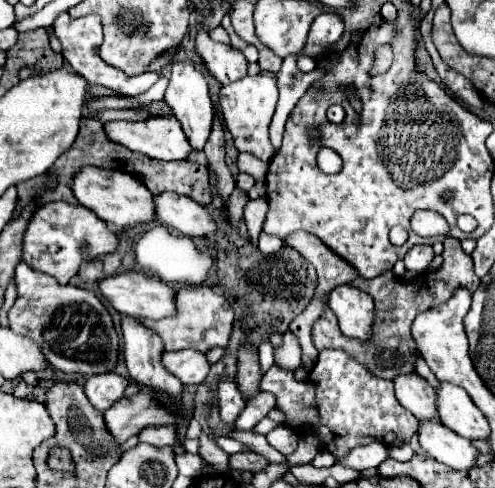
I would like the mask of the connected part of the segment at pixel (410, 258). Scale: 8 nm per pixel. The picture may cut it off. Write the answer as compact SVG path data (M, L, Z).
M415 246L413 250L409 250L403 258L405 268L413 270L413 272L425 272L425 268L429 266L433 258L433 248L431 246Z

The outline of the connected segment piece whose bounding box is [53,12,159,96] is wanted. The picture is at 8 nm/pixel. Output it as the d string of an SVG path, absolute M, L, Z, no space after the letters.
M67 12L57 16L57 20L53 22L55 26L55 34L63 44L63 56L65 60L71 64L71 68L81 74L89 84L101 84L105 88L111 88L115 92L119 92L121 96L139 96L143 92L147 92L157 80L159 74L157 72L145 72L141 76L133 76L129 78L125 72L111 68L109 64L105 64L99 56L99 46L103 42L103 32L101 32L101 18L97 14L90 14L85 18L77 18L73 20Z

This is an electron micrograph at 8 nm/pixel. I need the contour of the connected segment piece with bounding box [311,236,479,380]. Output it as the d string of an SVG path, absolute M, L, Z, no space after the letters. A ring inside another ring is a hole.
M447 236L443 244L445 244L443 266L435 272L421 274L419 282L405 284L403 280L395 278L393 272L385 272L385 274L371 279L358 277L351 281L349 283L351 286L371 294L373 300L375 300L373 338L369 338L367 342L361 342L361 340L353 340L353 338L343 336L339 326L335 324L333 314L327 310L313 324L313 330L311 330L311 338L313 338L315 348L317 350L321 350L321 348L341 348L341 350L349 352L349 356L353 356L359 364L365 364L365 368L369 368L369 372L373 372L373 376L381 376L383 380L391 380L401 372L403 374L413 372L415 370L413 356L417 354L417 350L415 350L415 342L411 340L411 322L415 320L415 316L419 312L419 306L421 306L421 312L425 312L427 308L431 308L435 304L447 302L459 286L467 286L471 292L479 286L479 276L473 272L473 258L461 248L461 242ZM397 336L399 336L399 360L397 360Z

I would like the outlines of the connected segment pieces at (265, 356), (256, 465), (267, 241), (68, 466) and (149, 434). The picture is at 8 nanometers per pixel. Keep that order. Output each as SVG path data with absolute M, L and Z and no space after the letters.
M261 340L261 344L259 344L259 360L261 360L261 368L263 368L263 372L267 372L269 370L269 366L271 366L271 362L273 362L273 346L269 344L269 340Z
M237 452L237 454L231 454L229 456L229 468L245 468L245 470L253 470L253 472L259 472L267 466L267 458L255 454L255 452Z
M261 232L259 236L259 250L265 252L265 254L273 254L273 252L279 252L283 248L283 242L277 238L277 236L269 236L265 232Z
M55 446L51 452L49 452L49 466L55 468L55 470L73 470L73 462L69 458L69 452L61 446Z
M149 426L137 434L139 442L153 446L173 446L175 444L175 426Z

